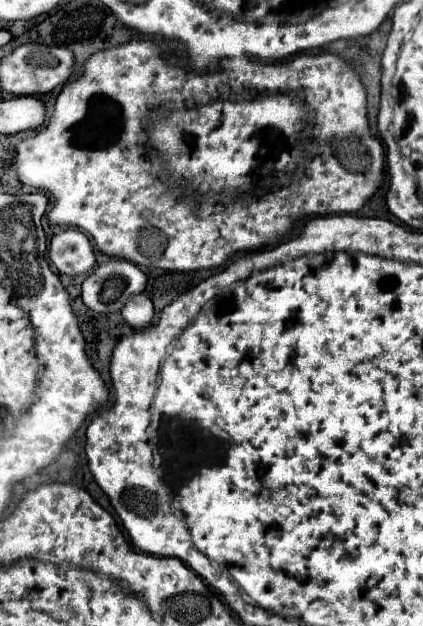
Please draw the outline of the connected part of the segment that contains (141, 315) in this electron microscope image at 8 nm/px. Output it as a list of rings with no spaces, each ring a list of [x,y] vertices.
[[[136,295],[122,309],[122,317],[132,329],[146,329],[154,319],[154,305],[146,295]]]

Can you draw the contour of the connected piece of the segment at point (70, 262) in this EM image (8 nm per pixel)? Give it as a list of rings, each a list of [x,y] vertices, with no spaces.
[[[68,229],[54,235],[48,255],[54,267],[66,275],[82,275],[92,271],[96,265],[92,243],[78,229]]]

